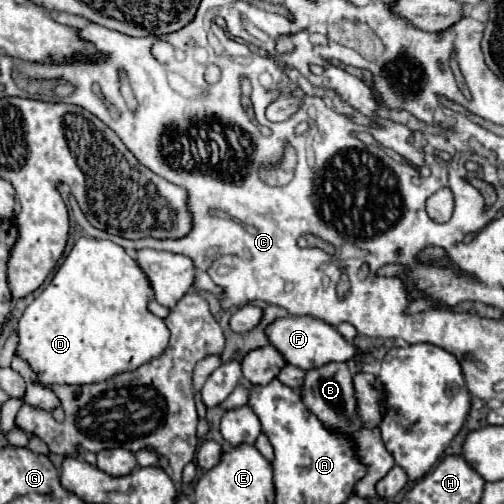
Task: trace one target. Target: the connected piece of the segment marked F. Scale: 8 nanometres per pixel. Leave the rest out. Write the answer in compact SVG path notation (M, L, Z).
M314 316L278 318L272 326L268 326L266 332L268 332L272 346L286 358L286 362L296 364L296 368L300 368L300 370L320 368L330 362L362 364L362 356L360 356L358 348L352 342L348 342L334 326L330 326L324 320L318 320Z

